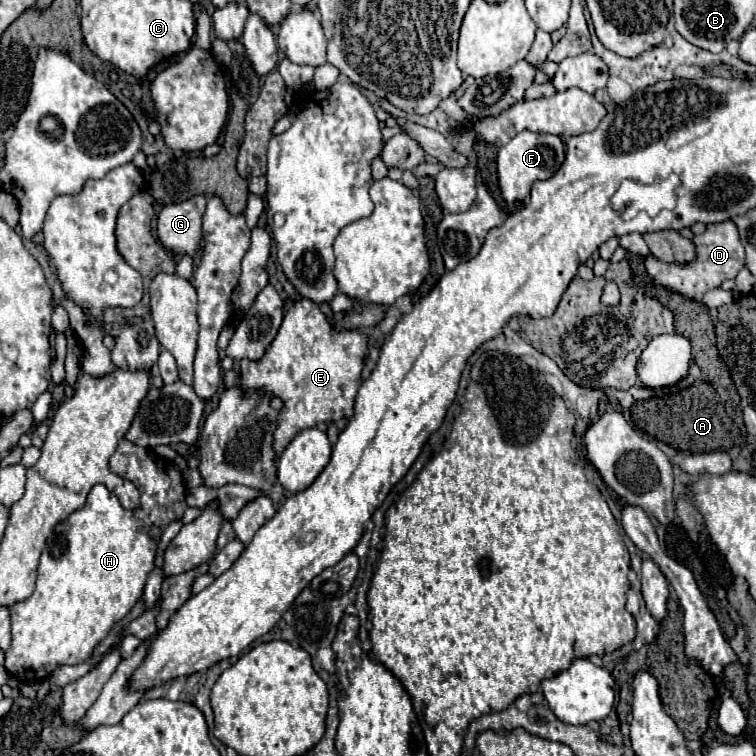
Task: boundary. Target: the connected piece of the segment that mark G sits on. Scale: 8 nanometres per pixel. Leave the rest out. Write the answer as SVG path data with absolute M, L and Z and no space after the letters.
M196 194L184 202L168 204L158 214L158 236L166 250L194 256L202 240L202 216L206 196Z

